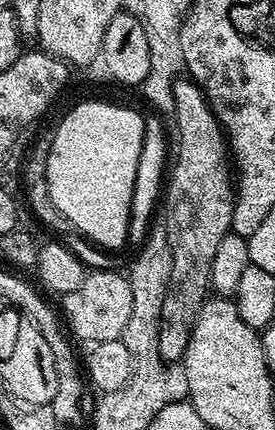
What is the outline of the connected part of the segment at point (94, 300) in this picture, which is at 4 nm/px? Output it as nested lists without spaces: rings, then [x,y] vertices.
[[[91,270],[76,290],[61,296],[60,303],[66,310],[65,322],[70,322],[69,334],[75,340],[83,339],[86,345],[93,345],[121,339],[128,317],[132,317],[132,285],[123,272],[121,275],[118,271]]]

